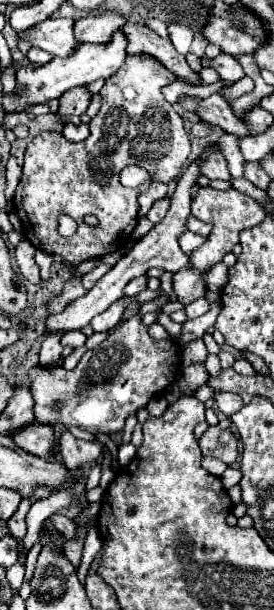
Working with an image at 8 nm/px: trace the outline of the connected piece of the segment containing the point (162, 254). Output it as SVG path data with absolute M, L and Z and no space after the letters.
M210 143L210 145L206 145L204 149L202 149L202 153L200 153L200 157L196 157L190 165L188 165L188 169L182 173L182 177L178 179L178 183L176 183L176 191L174 191L174 195L170 197L170 209L168 209L168 213L166 213L166 217L158 223L158 225L154 225L152 227L152 231L148 233L148 235L144 235L140 241L136 241L136 245L84 295L84 297L80 297L80 299L74 299L62 313L58 313L58 315L50 315L48 319L46 319L46 335L54 335L54 333L70 333L70 331L80 331L82 327L86 327L86 325L90 325L90 321L96 317L96 315L100 315L102 311L106 311L108 307L110 307L110 303L114 303L116 299L120 299L120 297L124 297L124 287L128 285L128 281L130 279L134 279L134 277L140 277L140 275L144 275L150 267L160 267L160 269L164 269L164 271L172 271L172 273L176 273L176 271L180 271L180 269L186 269L186 267L190 267L190 259L180 251L180 247L178 247L178 237L186 231L186 223L188 223L188 217L190 217L190 203L192 203L192 187L196 185L196 179L202 175L202 171L200 171L200 163L202 163L202 155L206 155L208 151L216 151L216 153L220 153L222 149L220 149L220 145L218 143Z

